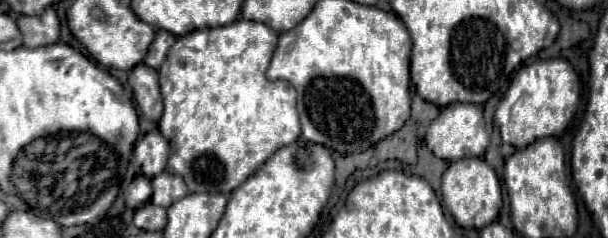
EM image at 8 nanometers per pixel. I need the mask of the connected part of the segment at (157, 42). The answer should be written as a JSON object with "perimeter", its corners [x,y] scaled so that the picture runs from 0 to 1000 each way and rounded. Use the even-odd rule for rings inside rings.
{"perimeter":[[[271,126],[258,134],[258,151],[255,151],[255,168],[252,168],[252,185],[248,185],[248,202],[245,202],[235,261],[248,286],[262,286],[268,269],[271,235],[275,235],[275,210],[281,202],[285,176],[288,176],[288,151],[281,134],[271,134]]]}

